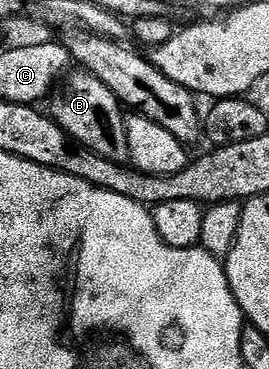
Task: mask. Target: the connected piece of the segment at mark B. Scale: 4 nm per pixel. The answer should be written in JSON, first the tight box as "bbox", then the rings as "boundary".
{"bbox":[48,70,130,164],"boundary":[[[74,70],[55,87],[49,97],[48,115],[76,142],[88,150],[108,158],[114,164],[126,164],[130,159],[128,138],[126,137],[126,116],[123,105],[119,104],[116,94],[104,86],[96,77],[85,70]]]}

